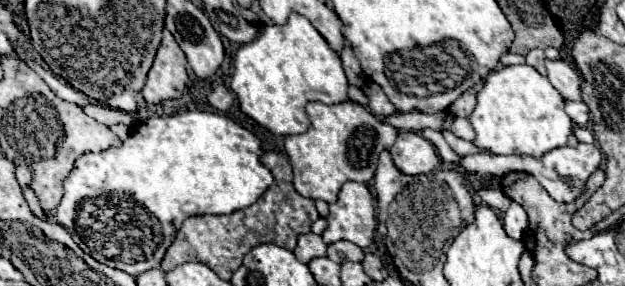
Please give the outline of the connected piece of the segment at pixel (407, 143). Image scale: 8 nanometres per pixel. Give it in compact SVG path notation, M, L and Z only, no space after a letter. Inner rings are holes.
M416 131L398 133L396 143L390 147L390 157L404 175L430 173L440 163L434 145Z

